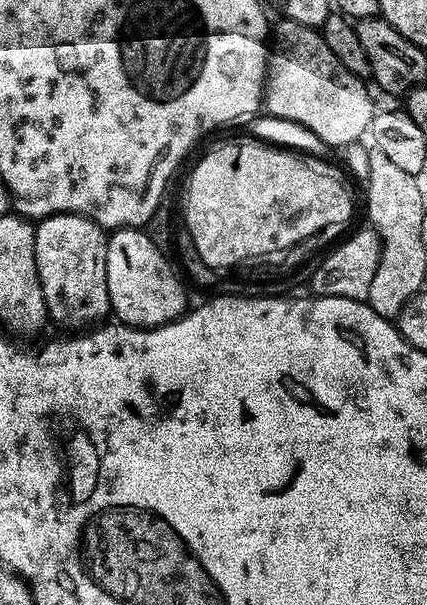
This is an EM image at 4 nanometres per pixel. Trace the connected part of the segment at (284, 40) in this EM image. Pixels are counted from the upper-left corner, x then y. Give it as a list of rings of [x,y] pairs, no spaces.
[[[279,20],[279,25],[272,29],[272,48],[266,63],[266,88],[264,90],[264,109],[267,114],[280,119],[294,120],[308,130],[315,132],[329,147],[343,147],[353,141],[361,141],[367,136],[370,121],[374,118],[376,106],[366,90],[367,82],[352,75],[324,43],[321,32],[309,25],[295,21]]]

